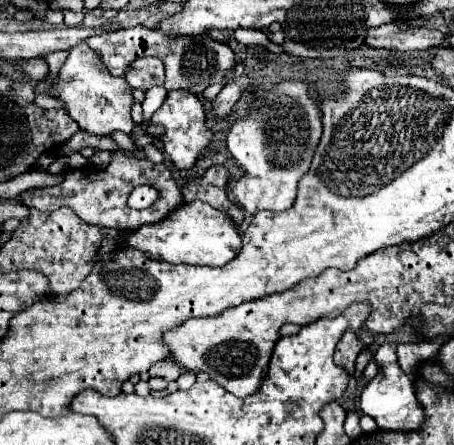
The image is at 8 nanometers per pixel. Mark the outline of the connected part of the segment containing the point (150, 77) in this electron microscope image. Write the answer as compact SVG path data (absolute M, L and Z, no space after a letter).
M142 57L136 59L134 63L128 65L126 69L126 81L130 83L130 87L136 89L150 89L152 85L162 85L164 77L162 77L162 61L158 57Z

